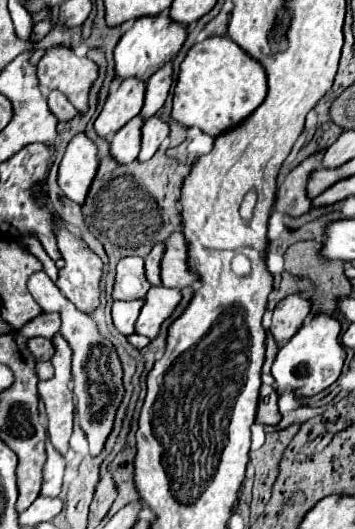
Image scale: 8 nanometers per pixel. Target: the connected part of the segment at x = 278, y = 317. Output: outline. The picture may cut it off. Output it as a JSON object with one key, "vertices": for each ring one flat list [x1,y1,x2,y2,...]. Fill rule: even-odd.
{"vertices":[[289,295,283,301,279,301,279,305,273,311,273,319,269,327,279,347,287,343,301,329,309,311,311,311,311,301,301,299,299,295]]}

